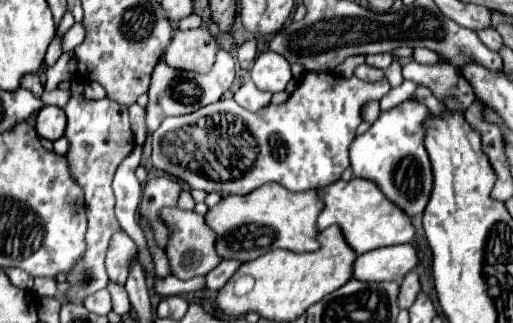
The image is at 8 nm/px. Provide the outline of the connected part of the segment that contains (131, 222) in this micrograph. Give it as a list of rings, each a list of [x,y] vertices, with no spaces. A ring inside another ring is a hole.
[[[135,147],[115,173],[115,179],[113,179],[113,191],[117,197],[115,215],[117,215],[121,229],[135,241],[137,251],[139,251],[139,263],[143,265],[147,277],[155,283],[161,277],[155,273],[155,263],[153,263],[145,233],[137,219],[137,207],[141,203],[141,185],[137,177],[133,175],[133,169],[139,165],[139,159],[141,159],[141,147]]]

